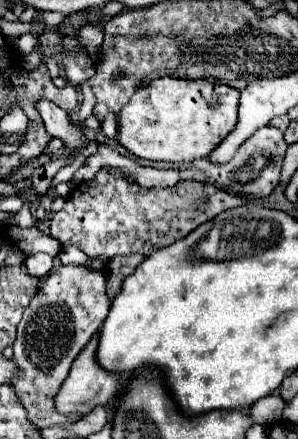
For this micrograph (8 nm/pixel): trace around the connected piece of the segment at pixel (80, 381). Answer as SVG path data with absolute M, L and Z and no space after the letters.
M97 335L87 343L87 347L77 355L77 359L71 365L71 371L67 375L67 379L63 381L59 393L55 395L55 409L61 411L61 415L87 415L91 413L97 405L107 407L113 397L115 391L119 387L119 377L111 375L107 371L103 371L97 361L95 361L95 349L97 349Z

